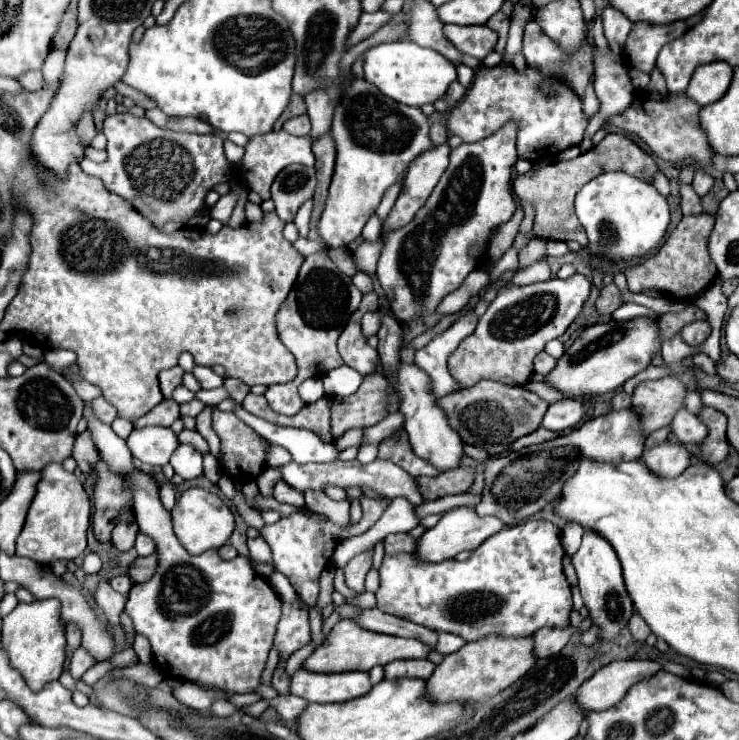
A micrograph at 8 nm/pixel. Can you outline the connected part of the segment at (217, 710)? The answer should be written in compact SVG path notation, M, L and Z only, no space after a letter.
M214 700L214 704L212 704L212 714L216 714L216 716L230 716L234 712L236 712L236 706L228 700Z

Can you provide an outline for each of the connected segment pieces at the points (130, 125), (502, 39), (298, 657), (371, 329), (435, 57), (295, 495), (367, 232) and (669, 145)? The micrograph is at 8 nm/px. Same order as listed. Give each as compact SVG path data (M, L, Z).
M114 114L104 120L104 136L108 138L108 160L102 164L96 164L96 170L90 170L86 174L96 176L104 182L108 190L128 200L142 216L146 216L156 228L164 226L166 222L178 222L186 224L190 218L206 210L204 198L206 194L216 186L230 178L230 166L224 156L222 138L218 134L184 134L184 132L172 132L158 128L148 118L138 118L132 114Z
M496 12L488 22L486 22L488 28L492 28L494 32L498 32L498 44L496 44L496 52L504 52L504 46L506 46L506 40L508 40L508 28L510 28L510 16L502 14L502 12Z
M308 644L308 646L300 648L300 652L296 652L296 654L288 660L288 674L290 674L290 676L294 674L294 670L296 670L296 668L300 668L300 666L302 666L302 662L312 654L312 650L314 650L314 644Z
M376 310L376 312L364 314L364 318L362 318L362 330L364 330L364 336L368 338L368 336L376 334L376 332L380 330L380 324L382 324L382 316L380 316L378 310Z
M400 40L382 42L370 48L364 54L364 76L384 96L406 106L422 106L432 104L446 94L450 82L456 80L456 66L454 62L448 62L448 58L442 58L442 54L436 54L436 50L416 46L412 40Z
M280 480L274 484L272 496L278 502L286 502L286 504L292 504L292 506L304 506L304 494L300 494L298 490L292 490L286 482L280 482Z
M372 214L372 218L366 222L366 226L362 230L362 238L372 242L372 240L380 238L380 230L382 230L382 222L380 222L380 218L376 214Z
M640 94L624 114L610 118L608 122L628 134L640 136L656 156L664 158L670 164L680 166L680 164L692 162L696 168L702 168L710 164L710 158L714 152L700 126L698 112L700 112L700 106L694 100L684 96L670 96L666 102L656 102Z

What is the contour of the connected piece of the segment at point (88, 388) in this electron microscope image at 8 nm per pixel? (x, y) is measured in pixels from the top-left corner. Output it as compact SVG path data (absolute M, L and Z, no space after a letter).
M76 378L72 384L74 384L74 390L78 392L78 396L80 396L82 400L94 400L94 398L102 396L102 390L100 390L98 386L92 386L92 384L84 382L84 380L78 380L78 378Z

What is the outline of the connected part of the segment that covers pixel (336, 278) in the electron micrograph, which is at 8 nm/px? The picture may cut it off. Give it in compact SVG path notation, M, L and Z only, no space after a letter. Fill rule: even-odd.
M328 250L304 258L298 278L276 314L278 336L282 344L296 356L298 376L288 384L268 386L264 396L272 410L288 416L296 414L296 410L304 406L302 398L298 396L298 386L310 376L324 376L328 370L342 366L342 358L336 350L336 340L352 312L358 308L360 300L362 300L360 290L352 284L352 280L346 274L342 274L336 268L336 264L328 256Z

